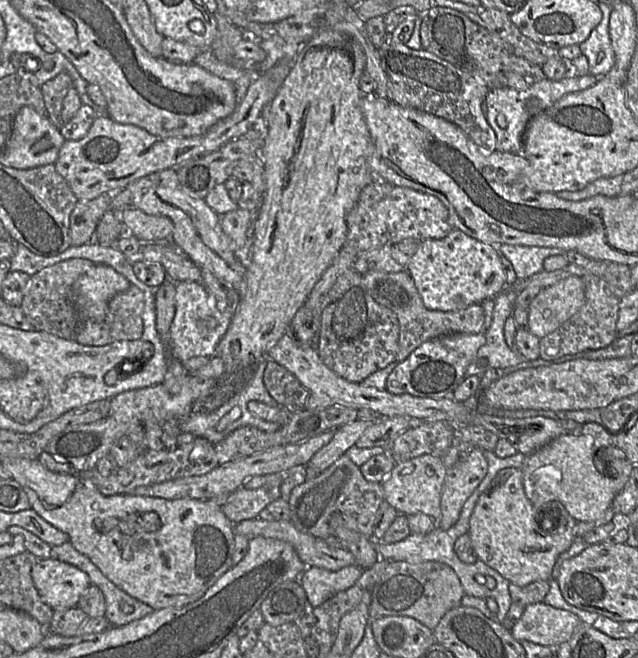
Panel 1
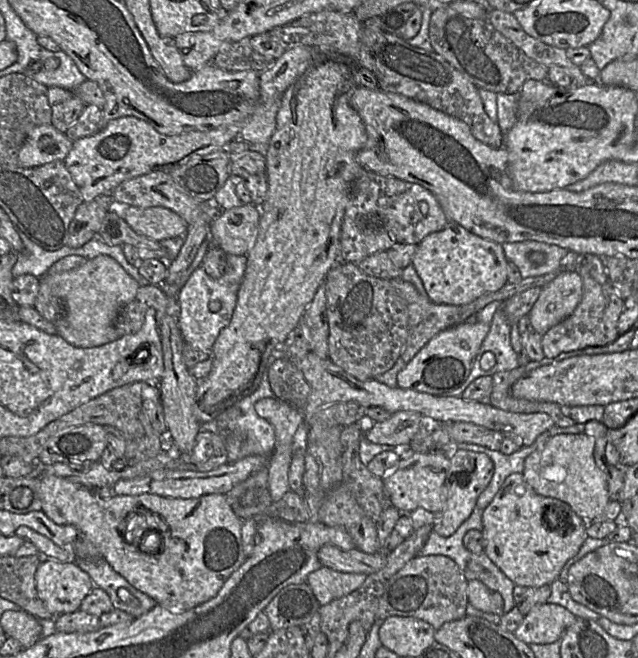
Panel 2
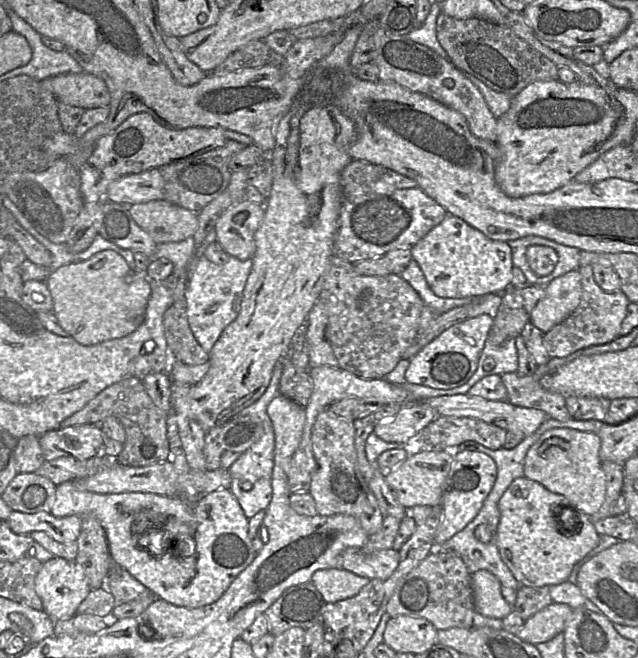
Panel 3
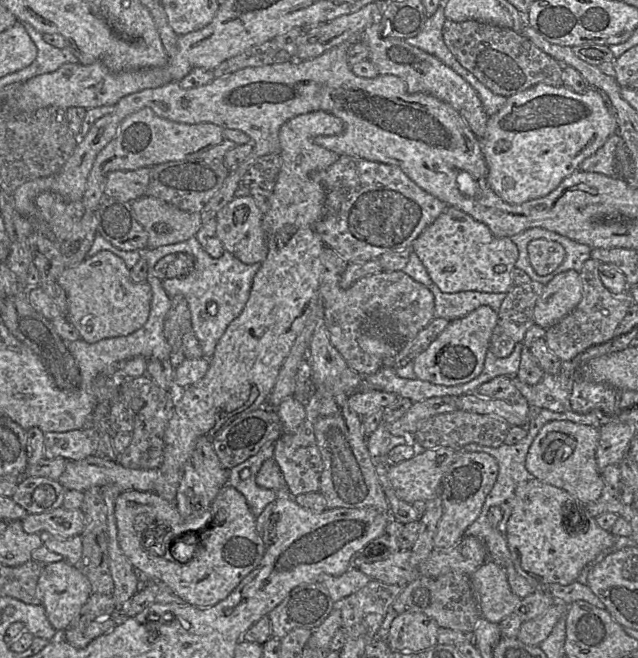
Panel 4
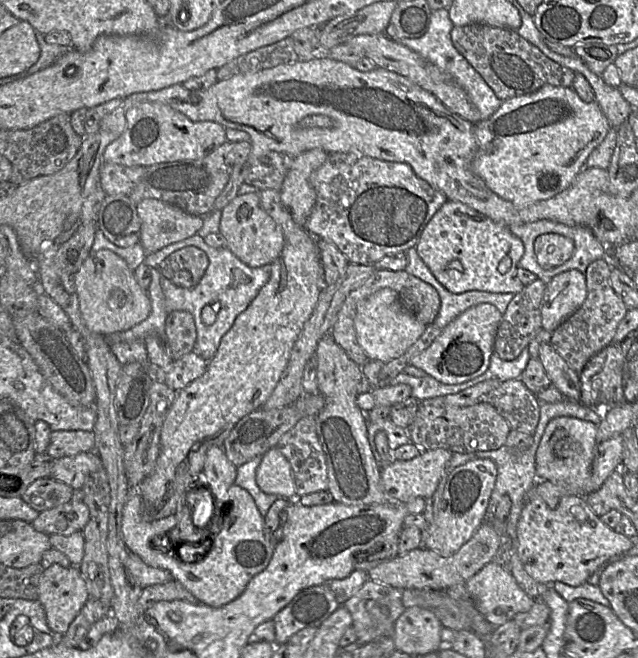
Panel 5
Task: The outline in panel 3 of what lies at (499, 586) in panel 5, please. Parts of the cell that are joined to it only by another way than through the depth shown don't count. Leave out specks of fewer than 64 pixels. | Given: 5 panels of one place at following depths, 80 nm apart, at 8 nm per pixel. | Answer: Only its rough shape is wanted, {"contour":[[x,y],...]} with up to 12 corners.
{"contour":[[487,570],[471,576],[480,614],[503,619],[513,611],[499,579]]}

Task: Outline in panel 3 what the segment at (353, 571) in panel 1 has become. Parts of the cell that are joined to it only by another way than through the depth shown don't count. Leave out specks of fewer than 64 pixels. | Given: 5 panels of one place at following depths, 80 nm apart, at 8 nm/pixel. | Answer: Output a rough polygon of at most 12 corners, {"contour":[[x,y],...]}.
{"contour":[[342,568],[311,578],[327,604],[355,596],[369,581]]}

